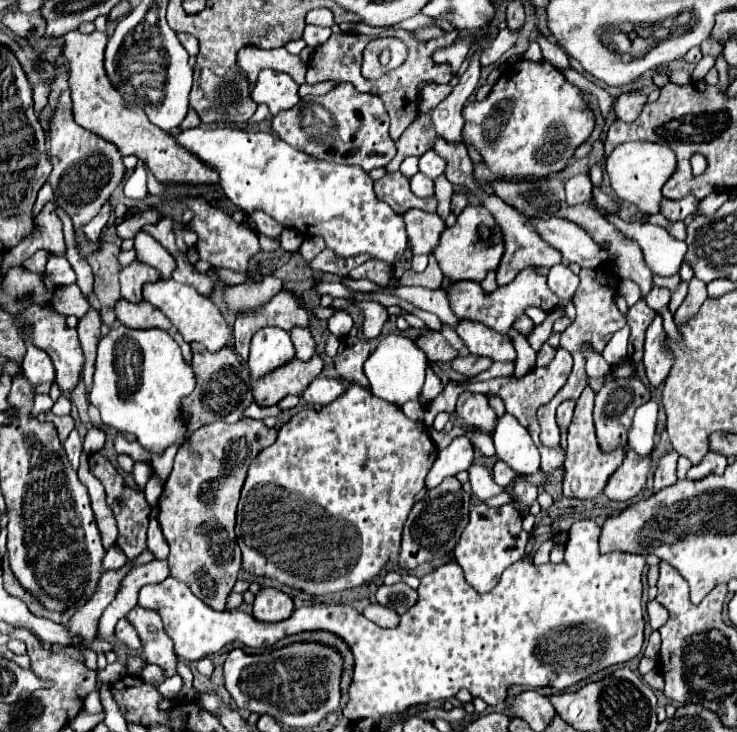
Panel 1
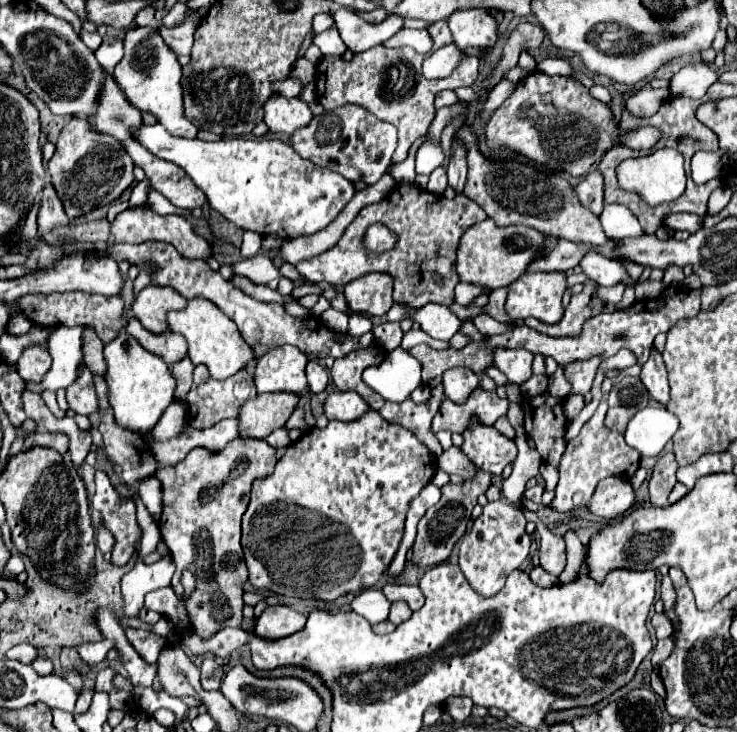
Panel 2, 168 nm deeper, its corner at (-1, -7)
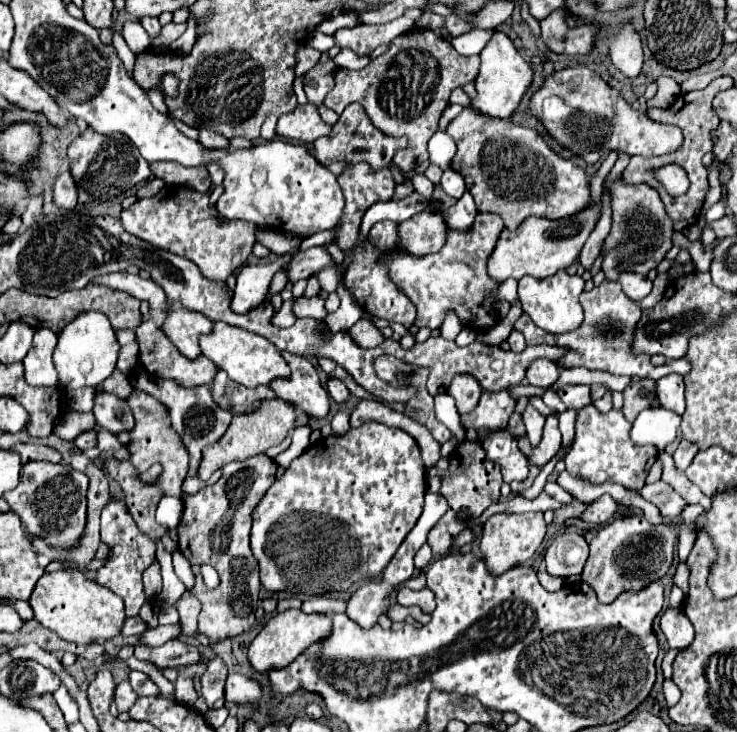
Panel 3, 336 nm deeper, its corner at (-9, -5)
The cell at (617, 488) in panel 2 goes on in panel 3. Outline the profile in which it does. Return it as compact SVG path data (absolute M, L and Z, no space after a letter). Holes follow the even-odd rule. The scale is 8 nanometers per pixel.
M603 494L595 502L587 504L581 518L585 522L591 522L591 524L605 524L605 522L609 522L613 518L617 508L619 508L619 504L613 498L609 498L609 494Z

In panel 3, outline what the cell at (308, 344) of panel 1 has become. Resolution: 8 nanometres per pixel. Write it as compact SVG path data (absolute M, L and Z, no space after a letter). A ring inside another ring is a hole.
M329 376L329 380L327 380L327 392L335 402L343 402L349 396L349 390L345 388L345 384L339 378L333 378L333 376Z

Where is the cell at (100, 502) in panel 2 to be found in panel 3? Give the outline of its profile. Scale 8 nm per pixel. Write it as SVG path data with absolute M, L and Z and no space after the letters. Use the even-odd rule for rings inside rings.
M109 498L109 502L105 504L105 508L101 512L101 540L105 544L109 544L111 554L109 554L109 562L103 568L97 570L95 582L109 588L111 592L115 592L117 596L123 598L127 616L137 616L139 608L147 600L145 594L143 594L141 574L155 558L155 542L151 542L147 536L143 536L137 530L135 520L131 518L127 506L121 500L115 500L115 498Z

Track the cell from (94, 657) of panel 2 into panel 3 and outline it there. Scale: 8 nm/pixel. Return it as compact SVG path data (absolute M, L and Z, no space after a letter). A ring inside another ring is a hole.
M181 624L175 626L157 626L157 628L149 628L139 636L141 644L151 644L151 646L161 646L171 638L177 638L181 634Z

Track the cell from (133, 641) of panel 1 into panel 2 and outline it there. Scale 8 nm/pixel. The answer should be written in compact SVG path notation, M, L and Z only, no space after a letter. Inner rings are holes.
M127 628L127 640L131 642L131 646L139 652L139 656L143 660L147 660L149 664L155 664L157 658L159 658L159 652L163 648L167 648L169 640L167 638L161 638L161 636L155 636L147 630L135 630L135 628Z

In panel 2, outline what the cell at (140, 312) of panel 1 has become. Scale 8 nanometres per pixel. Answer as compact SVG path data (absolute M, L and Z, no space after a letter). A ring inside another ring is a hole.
M131 318L127 324L127 334L131 334L133 338L137 338L137 342L151 354L157 354L165 360L167 366L173 366L175 362L183 360L183 356L187 356L187 342L183 340L183 336L175 334L175 332L165 332L165 334L153 334L149 330L145 330L137 318Z

